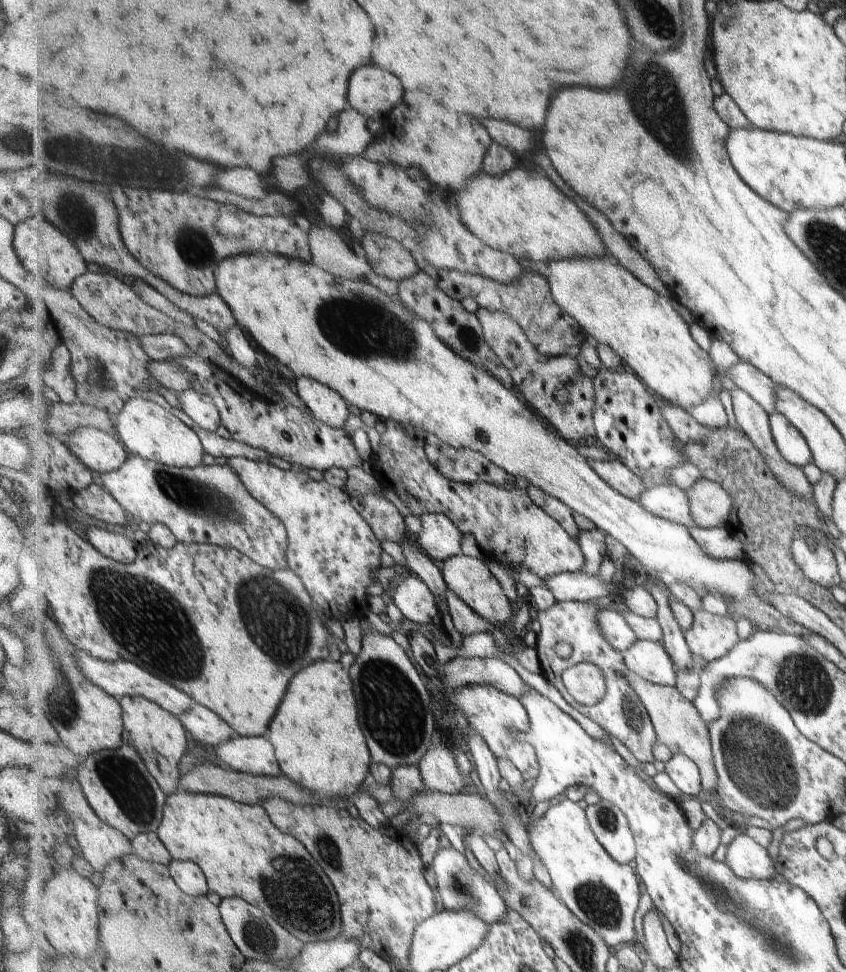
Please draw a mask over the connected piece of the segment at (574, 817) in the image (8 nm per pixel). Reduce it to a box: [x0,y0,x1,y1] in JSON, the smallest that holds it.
[531,800,643,948]

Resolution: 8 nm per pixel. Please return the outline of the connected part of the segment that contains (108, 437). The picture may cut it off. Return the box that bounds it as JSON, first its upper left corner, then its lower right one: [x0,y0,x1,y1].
[67,427,129,475]

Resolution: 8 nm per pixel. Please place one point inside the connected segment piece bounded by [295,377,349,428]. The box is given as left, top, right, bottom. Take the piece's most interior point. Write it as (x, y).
(324, 402)

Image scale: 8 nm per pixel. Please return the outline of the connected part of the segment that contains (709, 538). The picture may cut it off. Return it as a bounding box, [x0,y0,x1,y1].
[693,527,748,561]

